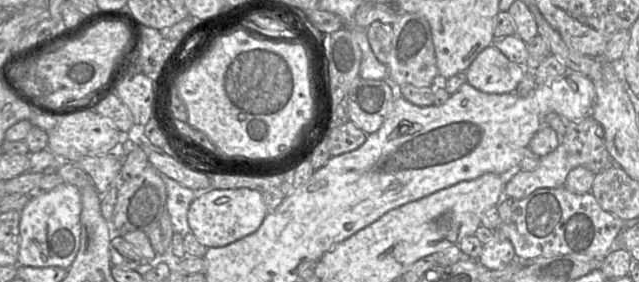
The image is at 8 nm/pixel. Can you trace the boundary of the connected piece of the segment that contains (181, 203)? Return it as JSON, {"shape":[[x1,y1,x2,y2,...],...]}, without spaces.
{"shape":[[167,176,162,177,167,193,166,209,170,215,174,232,185,236,191,232,187,220,188,209,198,193]]}

